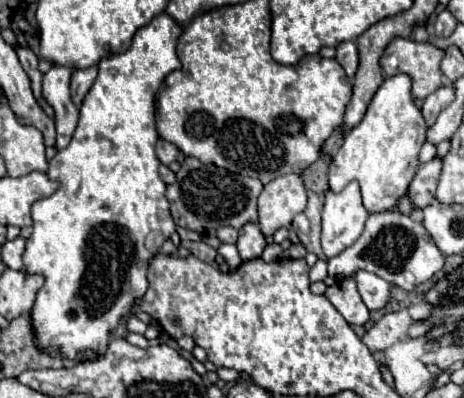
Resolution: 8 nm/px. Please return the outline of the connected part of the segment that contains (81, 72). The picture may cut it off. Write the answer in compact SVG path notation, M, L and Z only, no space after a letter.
M86 67L86 69L76 69L72 73L72 101L76 107L82 105L84 95L88 93L88 89L92 87L94 79L98 75L98 67Z

